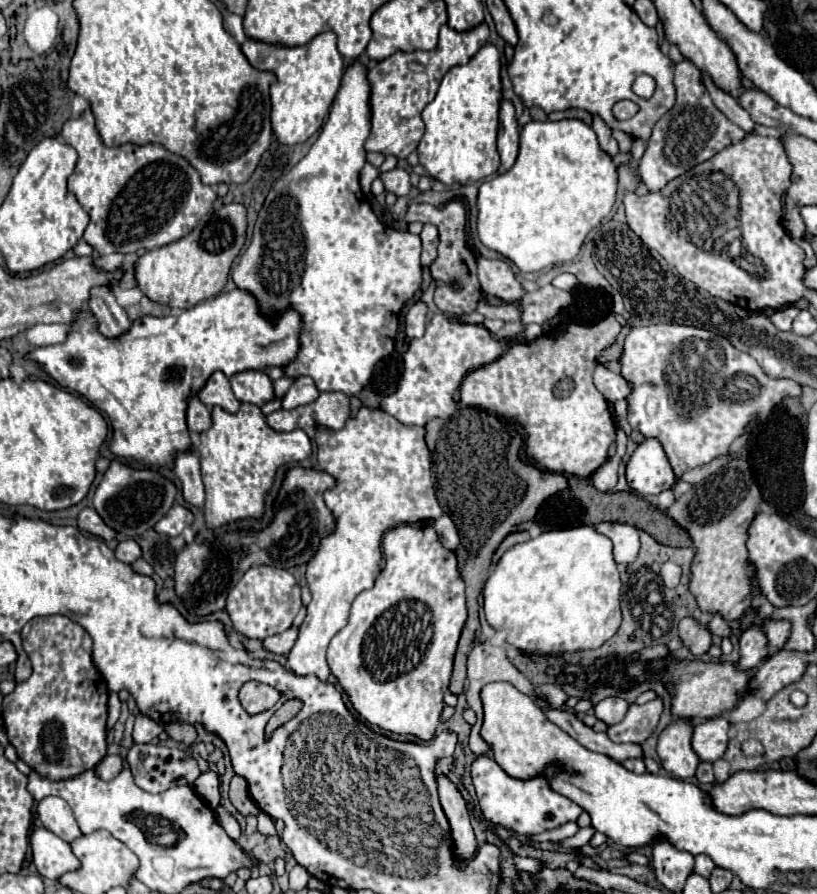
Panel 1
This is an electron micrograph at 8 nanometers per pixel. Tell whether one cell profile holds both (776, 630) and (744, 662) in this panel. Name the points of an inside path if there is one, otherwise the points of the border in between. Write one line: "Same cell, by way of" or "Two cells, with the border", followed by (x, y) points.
Two cells, with the border (762, 623), (768, 637), (768, 648), (770, 650)

